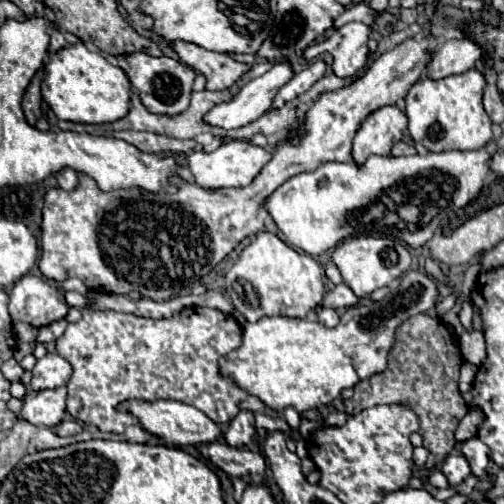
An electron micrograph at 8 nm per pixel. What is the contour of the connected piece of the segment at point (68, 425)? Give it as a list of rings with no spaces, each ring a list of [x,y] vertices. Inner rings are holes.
[[[62,420],[58,426],[56,426],[56,434],[58,436],[72,436],[72,434],[78,434],[82,432],[82,426],[74,420]]]

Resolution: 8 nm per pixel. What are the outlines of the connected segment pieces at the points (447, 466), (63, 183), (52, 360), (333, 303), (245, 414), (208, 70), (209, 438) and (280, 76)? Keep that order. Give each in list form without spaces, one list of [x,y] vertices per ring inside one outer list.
[[[450,454],[444,464],[442,464],[442,472],[446,474],[446,478],[450,480],[452,486],[460,484],[462,480],[468,478],[470,474],[470,464],[462,454]]]
[[[62,168],[56,174],[56,180],[58,180],[60,188],[64,188],[64,190],[74,190],[76,188],[76,172],[72,168]]]
[[[46,354],[40,358],[32,370],[32,388],[34,390],[46,390],[46,388],[58,388],[66,386],[72,376],[72,366],[68,360],[64,360],[60,354]]]
[[[338,284],[334,290],[324,294],[322,308],[350,308],[358,302],[360,302],[360,298],[354,296],[354,292],[346,284]]]
[[[240,410],[236,418],[230,420],[224,438],[228,446],[244,446],[254,438],[254,414],[250,410]]]
[[[174,40],[170,42],[170,46],[184,64],[206,76],[206,90],[224,90],[232,86],[250,68],[248,64],[240,64],[232,60],[228,54],[210,52],[190,42]]]
[[[156,400],[156,402],[124,402],[120,404],[122,410],[128,410],[132,412],[134,416],[140,418],[144,430],[152,436],[158,436],[162,440],[166,440],[168,444],[174,444],[174,446],[188,446],[188,444],[194,444],[194,446],[200,446],[200,444],[210,444],[210,442],[216,442],[220,436],[222,436],[222,430],[220,426],[210,420],[204,412],[196,410],[194,406],[188,406],[184,402],[176,402],[176,400]]]
[[[274,64],[272,70],[268,70],[266,74],[250,80],[248,84],[244,84],[230,100],[226,102],[220,102],[216,104],[214,108],[210,108],[206,114],[204,114],[204,122],[210,124],[210,126],[218,126],[218,128],[224,128],[224,130],[232,130],[232,128],[240,128],[240,126],[246,126],[254,120],[258,120],[272,104],[272,98],[276,96],[278,88],[282,84],[286,84],[290,78],[292,78],[292,66],[290,64]]]

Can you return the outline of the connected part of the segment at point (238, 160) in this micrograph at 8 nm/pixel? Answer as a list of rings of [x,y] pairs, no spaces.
[[[226,140],[218,150],[214,152],[204,152],[196,150],[188,156],[188,168],[194,176],[194,182],[202,188],[208,190],[218,190],[218,188],[240,188],[248,186],[264,168],[264,164],[270,160],[270,152],[266,152],[260,146],[254,146],[246,140]]]

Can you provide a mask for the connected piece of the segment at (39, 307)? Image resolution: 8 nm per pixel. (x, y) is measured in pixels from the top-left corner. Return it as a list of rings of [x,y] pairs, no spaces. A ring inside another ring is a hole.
[[[26,274],[10,290],[8,312],[12,321],[26,322],[41,328],[65,318],[68,304],[50,282]]]

